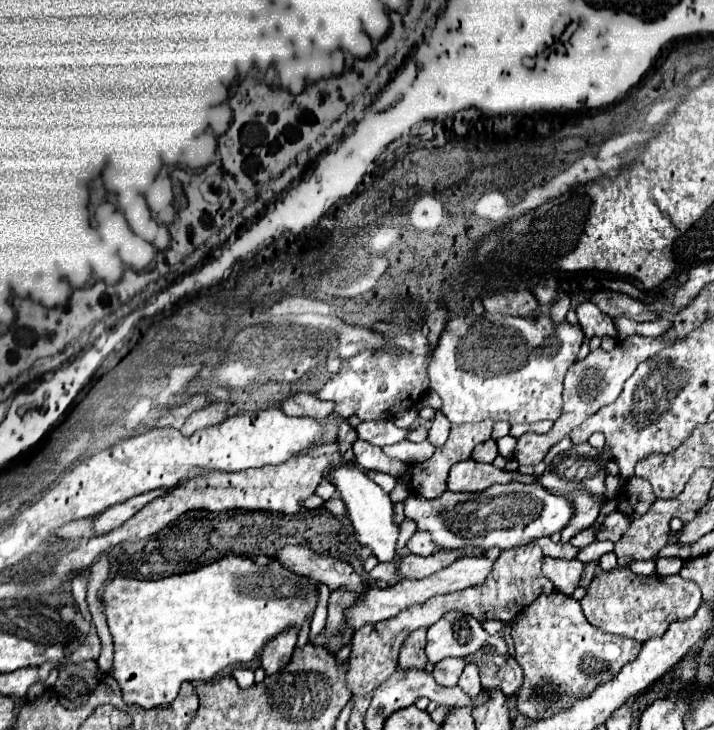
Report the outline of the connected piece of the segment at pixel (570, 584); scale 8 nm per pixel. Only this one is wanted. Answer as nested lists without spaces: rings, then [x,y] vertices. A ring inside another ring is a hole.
[[[544,558],[544,568],[542,568],[544,576],[548,576],[548,580],[552,580],[552,584],[564,592],[566,596],[570,596],[580,582],[582,576],[582,562],[578,560],[556,560],[556,558]]]

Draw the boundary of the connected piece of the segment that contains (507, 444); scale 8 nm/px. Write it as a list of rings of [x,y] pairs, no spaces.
[[[504,436],[498,440],[498,452],[504,456],[504,458],[512,458],[512,452],[514,452],[514,446],[516,446],[516,438],[512,436]]]

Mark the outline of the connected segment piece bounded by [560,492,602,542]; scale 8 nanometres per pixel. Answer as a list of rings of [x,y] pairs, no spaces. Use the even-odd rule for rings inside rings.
[[[570,492],[568,500],[572,500],[572,520],[568,522],[568,528],[560,532],[562,542],[568,542],[578,532],[590,528],[602,508],[602,502],[596,500],[596,496],[592,496],[590,492]]]

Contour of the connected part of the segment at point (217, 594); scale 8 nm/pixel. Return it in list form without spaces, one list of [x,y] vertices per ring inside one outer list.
[[[228,554],[200,570],[194,570],[194,572],[186,572],[186,574],[174,574],[174,576],[166,576],[166,578],[160,578],[160,580],[132,580],[132,578],[122,578],[122,576],[116,576],[112,582],[108,582],[104,586],[104,594],[102,594],[102,604],[104,604],[104,614],[106,614],[106,622],[108,622],[108,628],[110,628],[110,634],[112,634],[112,640],[114,640],[114,662],[112,662],[112,676],[116,678],[116,682],[120,684],[120,692],[122,692],[122,698],[126,702],[126,706],[142,706],[142,708],[156,708],[156,706],[162,706],[162,704],[168,704],[172,702],[176,696],[178,696],[178,690],[180,690],[180,684],[184,680],[190,680],[190,682],[208,682],[212,680],[220,670],[224,670],[226,666],[238,666],[238,664],[248,664],[262,648],[264,644],[274,638],[276,634],[280,634],[282,630],[290,628],[290,626],[296,626],[300,628],[300,624],[314,612],[316,608],[316,602],[318,602],[318,590],[316,590],[316,582],[312,578],[306,578],[306,576],[298,576],[294,572],[290,572],[288,568],[284,568],[280,562],[276,560],[270,560],[266,566],[258,566],[254,564],[250,558],[240,558],[236,554]]]

